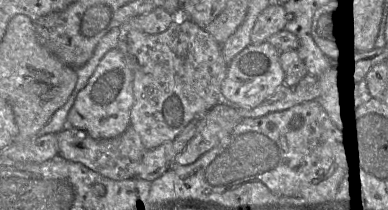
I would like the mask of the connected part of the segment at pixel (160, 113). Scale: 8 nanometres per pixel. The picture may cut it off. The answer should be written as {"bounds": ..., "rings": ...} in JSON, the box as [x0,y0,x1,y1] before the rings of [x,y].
{"bounds":[117,17,228,150],"rings":[[[175,17],[173,22],[165,31],[157,34],[147,34],[139,30],[134,25],[134,18],[125,21],[118,28],[119,36],[117,48],[123,53],[125,61],[133,74],[134,103],[130,110],[130,126],[138,133],[146,150],[157,147],[165,142],[172,141],[192,119],[202,116],[221,100],[221,83],[226,76],[228,63],[222,55],[221,43],[219,43],[204,28],[200,27],[190,19],[178,17]]]}

